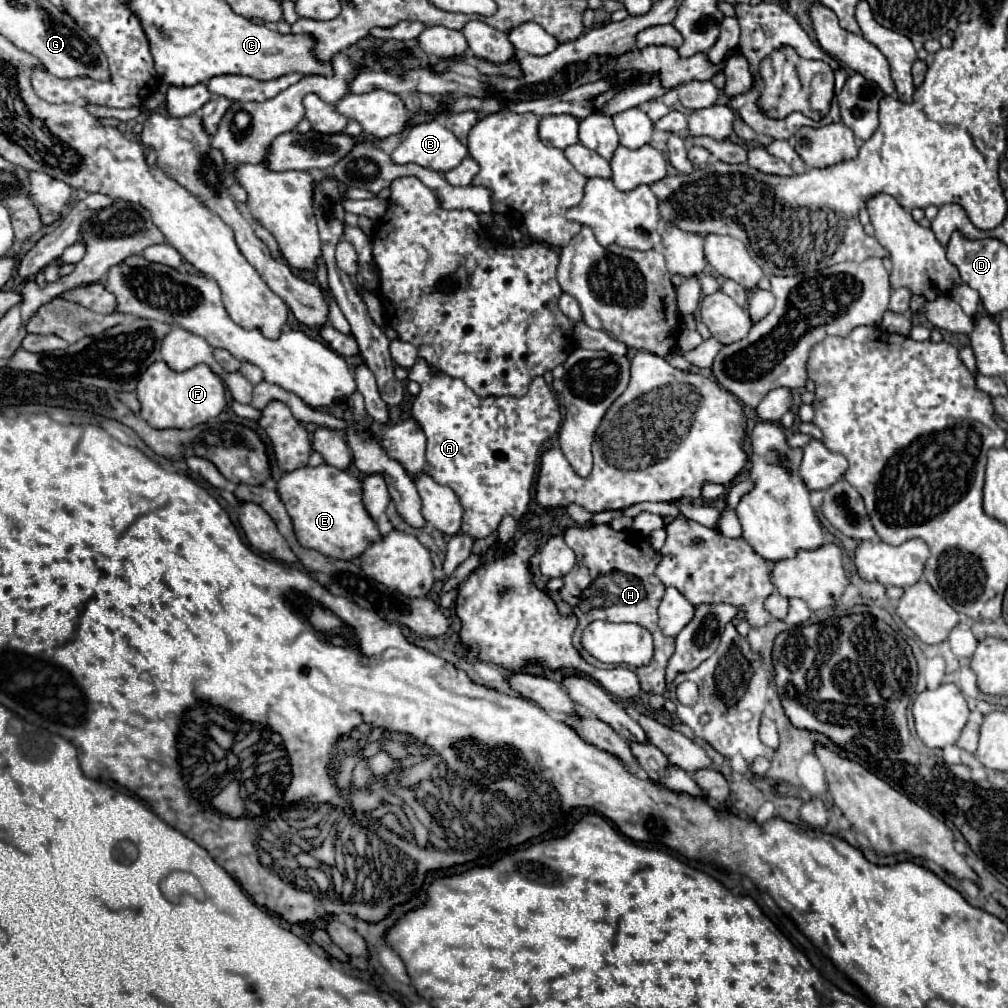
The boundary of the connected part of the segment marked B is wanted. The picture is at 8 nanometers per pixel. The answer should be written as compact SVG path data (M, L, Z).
M438 119L420 123L408 129L404 141L390 155L394 163L416 163L440 173L448 173L460 165L468 155L466 145L462 145L452 131L448 131Z

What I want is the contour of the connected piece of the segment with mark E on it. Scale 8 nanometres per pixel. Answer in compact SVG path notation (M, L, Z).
M306 465L284 473L276 489L292 519L298 543L306 549L320 551L332 559L352 559L380 539L376 523L362 505L360 481L348 475L348 471L340 471L332 465Z

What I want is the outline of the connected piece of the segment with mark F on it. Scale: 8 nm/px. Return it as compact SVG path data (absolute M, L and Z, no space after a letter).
M156 361L142 373L136 393L140 401L140 417L154 429L192 429L194 425L206 423L208 419L220 415L226 407L224 383L204 363L178 373L172 371L164 361Z

